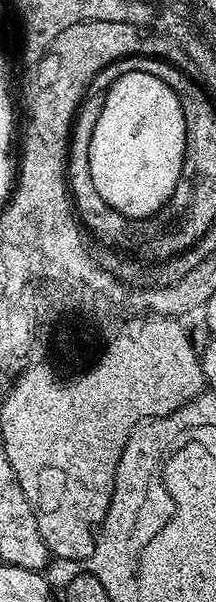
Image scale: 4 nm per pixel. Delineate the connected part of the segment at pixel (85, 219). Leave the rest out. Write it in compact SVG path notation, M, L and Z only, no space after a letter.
M110 68L101 70L87 87L83 94L78 110L73 118L71 140L67 147L67 192L71 194L72 206L84 230L99 236L103 229L111 229L115 221L111 221L111 207L98 194L96 184L93 183L93 174L89 172L89 143L93 139L93 127L101 115L103 100L111 84L115 82L116 74Z

